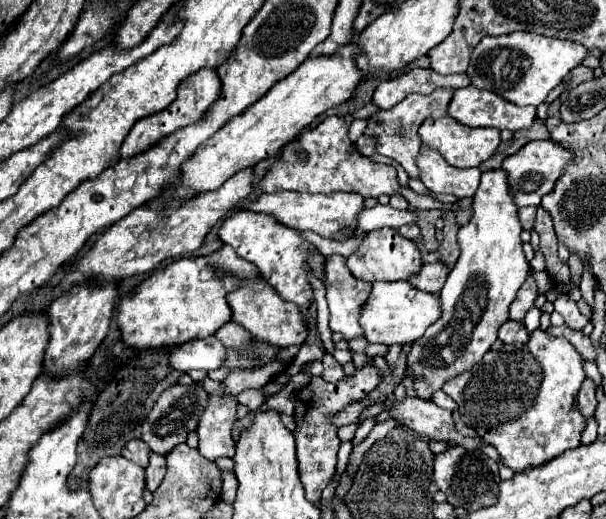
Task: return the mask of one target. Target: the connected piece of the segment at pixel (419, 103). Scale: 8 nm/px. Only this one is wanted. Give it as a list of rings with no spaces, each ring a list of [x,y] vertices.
[[[437,88],[437,92],[431,92],[427,96],[421,96],[421,94],[407,96],[405,100],[401,100],[401,104],[395,104],[389,110],[379,110],[375,116],[371,116],[365,134],[377,138],[379,154],[385,154],[391,158],[391,152],[393,152],[393,160],[399,162],[411,178],[419,178],[417,176],[417,156],[421,148],[421,139],[417,134],[417,128],[427,116],[447,116],[447,108],[449,108],[453,92],[455,92],[453,88]]]

